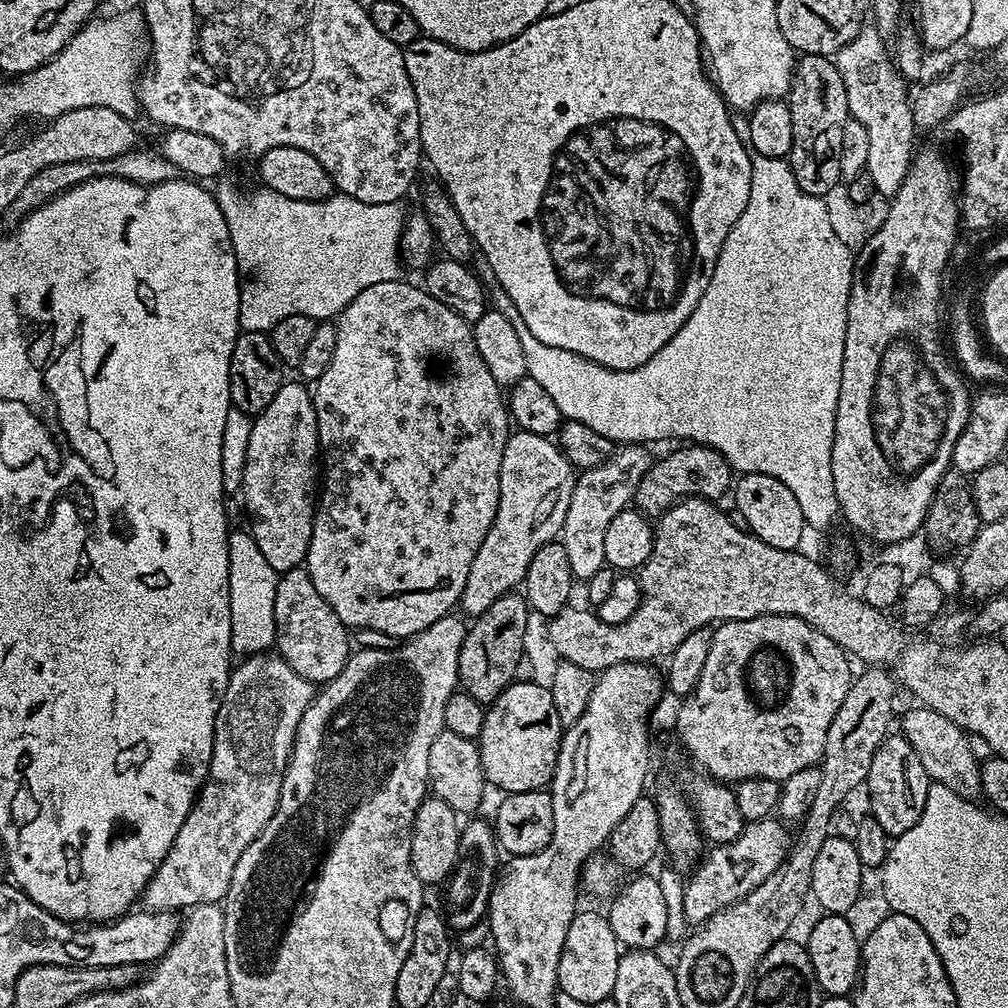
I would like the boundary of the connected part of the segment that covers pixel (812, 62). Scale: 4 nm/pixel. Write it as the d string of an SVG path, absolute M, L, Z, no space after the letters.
M801 55L792 74L792 86L788 89L786 103L790 118L794 121L794 142L786 157L800 189L811 196L823 198L828 191L841 183L840 159L842 158L842 130L850 119L847 108L846 89L835 63L827 56Z

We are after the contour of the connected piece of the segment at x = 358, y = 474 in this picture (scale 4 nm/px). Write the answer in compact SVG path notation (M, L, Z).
M406 280L374 282L374 286L366 286L335 321L338 342L334 345L334 358L330 358L330 366L326 366L322 378L315 380L311 389L322 453L322 487L318 492L306 561L318 594L326 598L330 610L334 610L349 629L369 628L397 638L416 636L459 605L466 578L470 575L470 562L474 562L474 554L478 554L478 546L482 546L482 538L486 538L498 510L502 450L506 450L510 435L505 393L494 374L490 374L486 362L482 362L478 346L474 346L472 324L458 318L450 306L442 306L442 302L423 287L416 285L415 288Z

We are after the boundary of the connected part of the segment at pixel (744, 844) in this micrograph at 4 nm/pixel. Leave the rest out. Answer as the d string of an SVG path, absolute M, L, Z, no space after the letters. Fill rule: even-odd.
M776 818L754 820L745 823L742 834L738 838L734 838L734 842L709 847L709 852L707 849L703 859L691 869L690 875L692 877L687 877L684 886L684 918L689 925L699 926L708 917L718 914L718 910L722 910L728 904L744 900L746 894L750 894L750 890L762 886L762 882L766 882L766 878L770 878L774 874L774 870L778 870L778 866L782 866L790 847L790 832L788 836L788 832L783 826L785 827Z

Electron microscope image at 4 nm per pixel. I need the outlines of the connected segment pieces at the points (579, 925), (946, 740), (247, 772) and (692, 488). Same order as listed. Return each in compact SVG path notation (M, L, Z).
M577 911L570 930L566 930L566 942L562 946L562 958L558 958L558 988L561 993L578 1002L591 1006L611 997L617 981L618 962L622 945L610 930L607 915L596 912Z
M915 706L904 716L902 735L914 746L922 766L926 770L929 781L946 786L946 790L954 790L962 798L973 802L981 799L980 766L981 761L974 758L970 751L968 733L958 727L950 718L942 718L934 710L923 706Z
M278 654L250 656L233 667L216 712L208 779L190 814L186 814L174 846L170 846L162 866L158 866L144 888L145 909L179 913L180 908L191 910L199 904L223 901L242 850L274 818L298 722L302 722L302 714L312 704L313 695L313 684L302 674L294 674Z
M689 443L687 446L676 446L669 456L657 459L642 474L636 492L632 496L635 511L644 513L649 518L659 518L666 510L670 510L680 500L688 496L717 498L734 484L734 470L726 462L726 458L718 450L708 448L704 444Z

